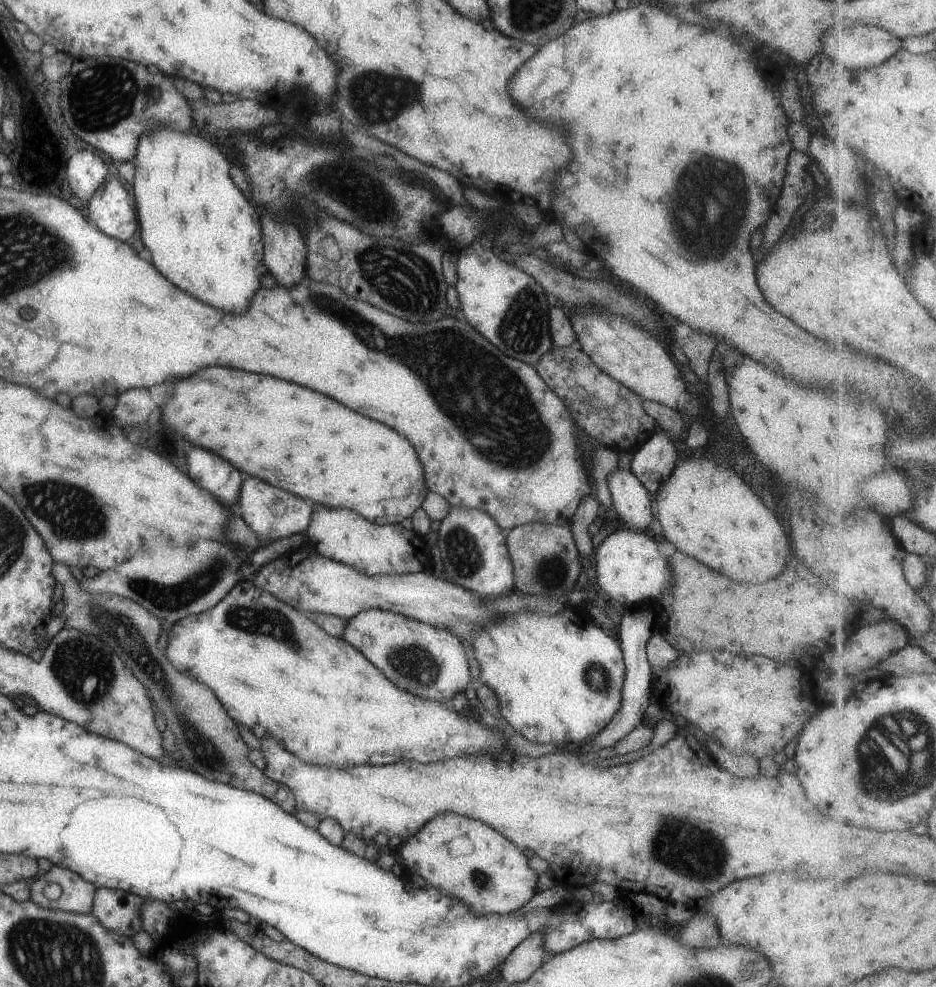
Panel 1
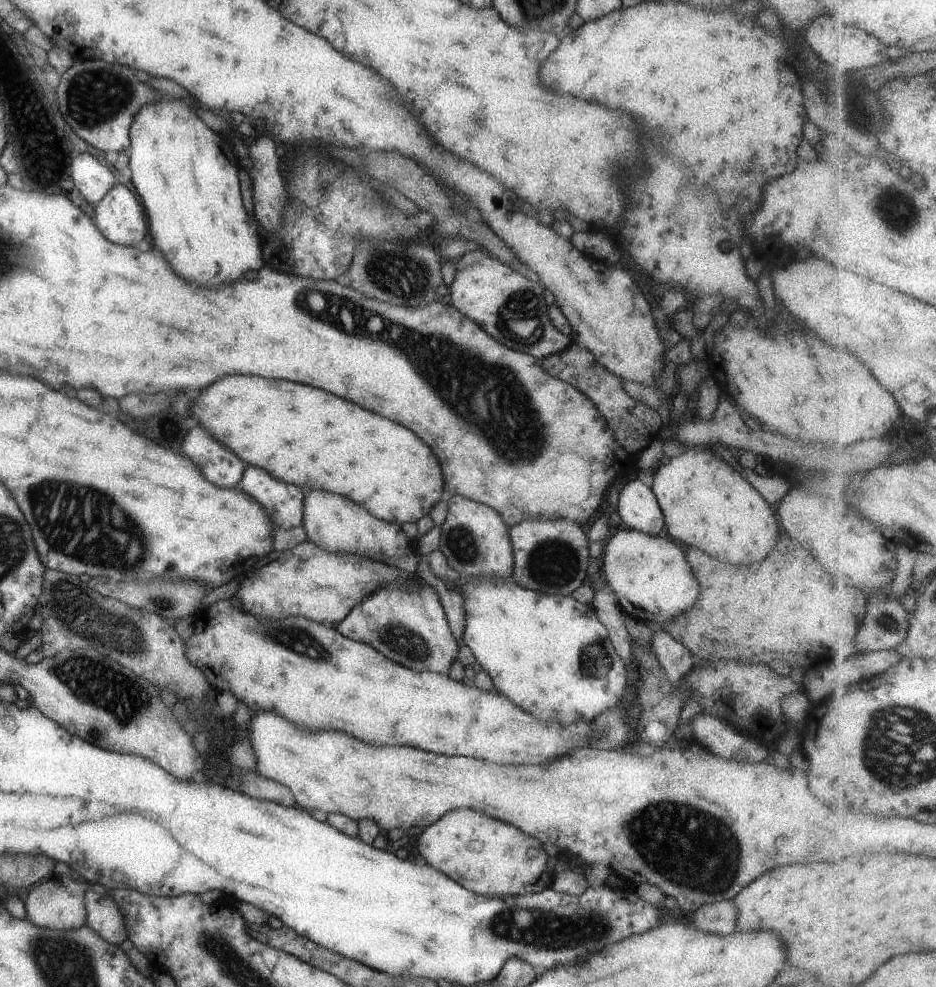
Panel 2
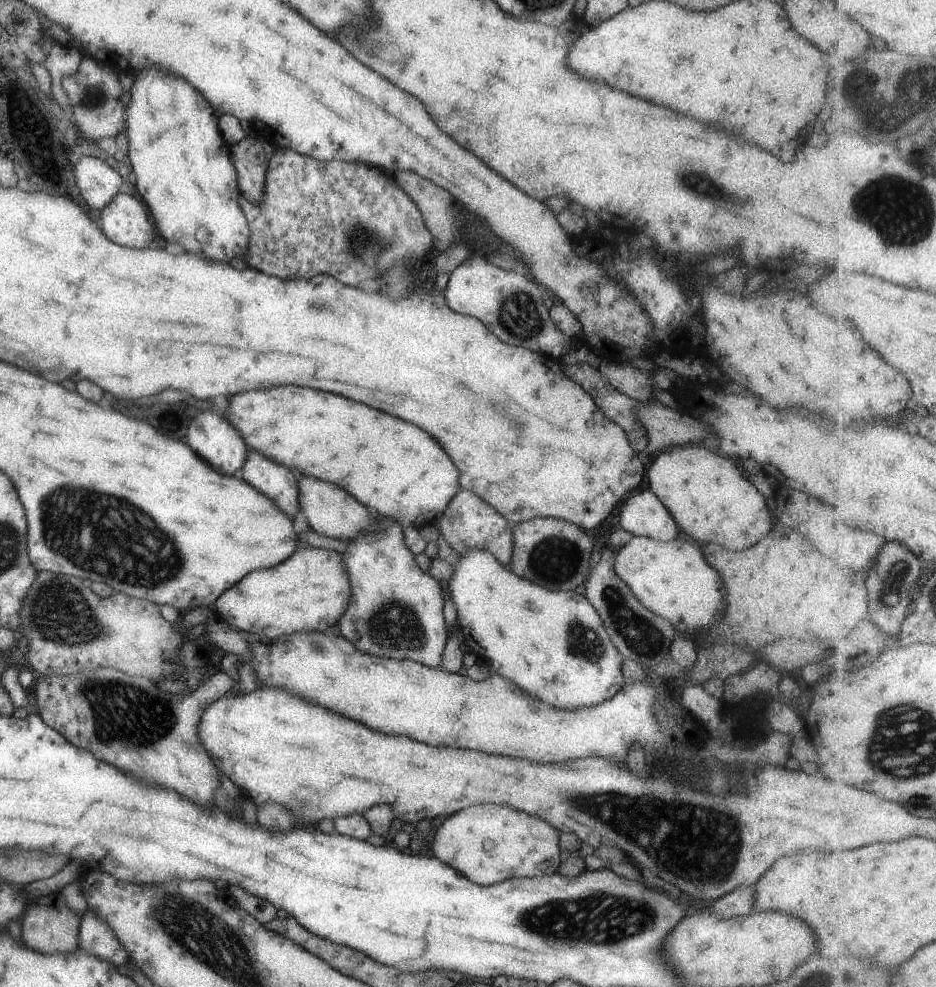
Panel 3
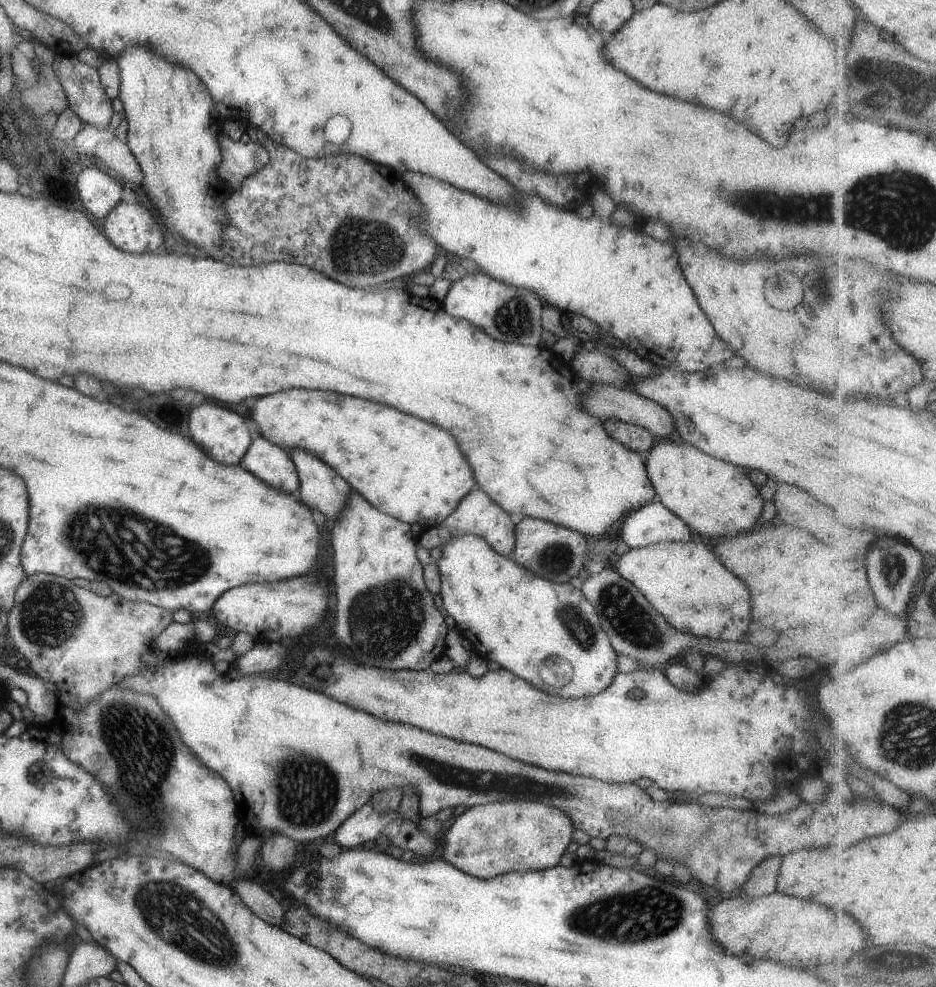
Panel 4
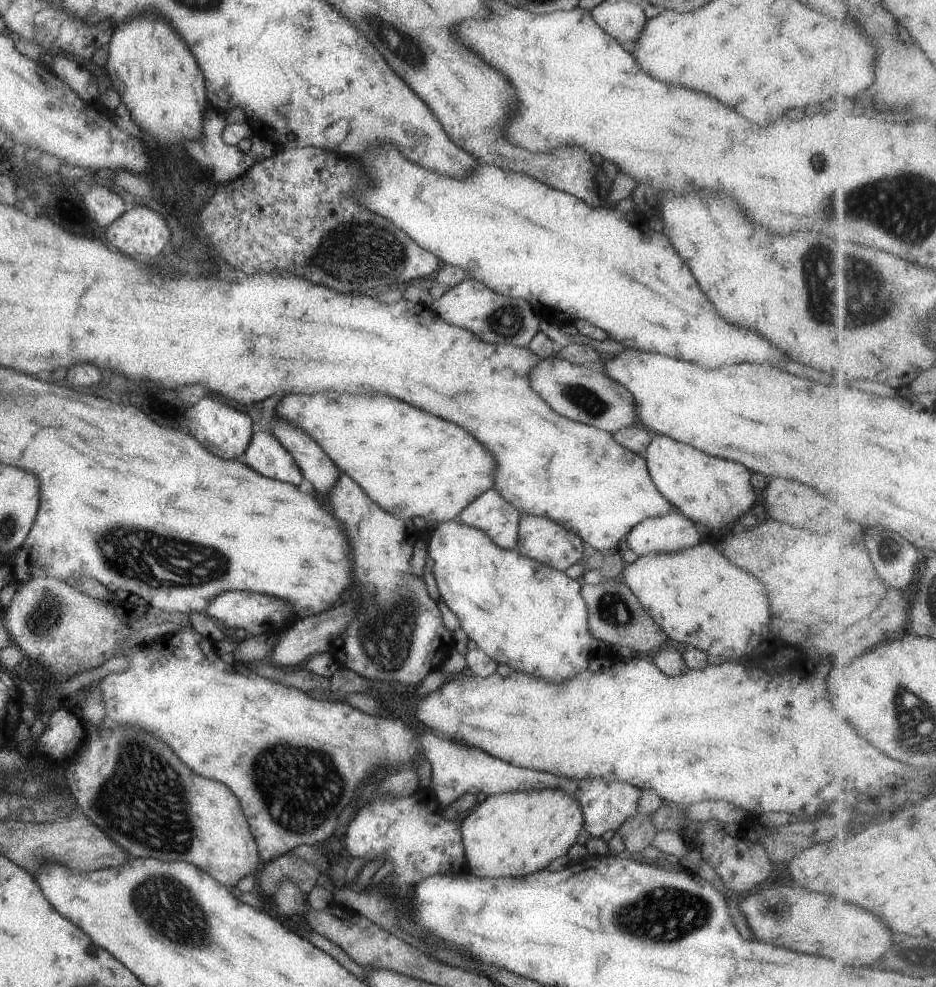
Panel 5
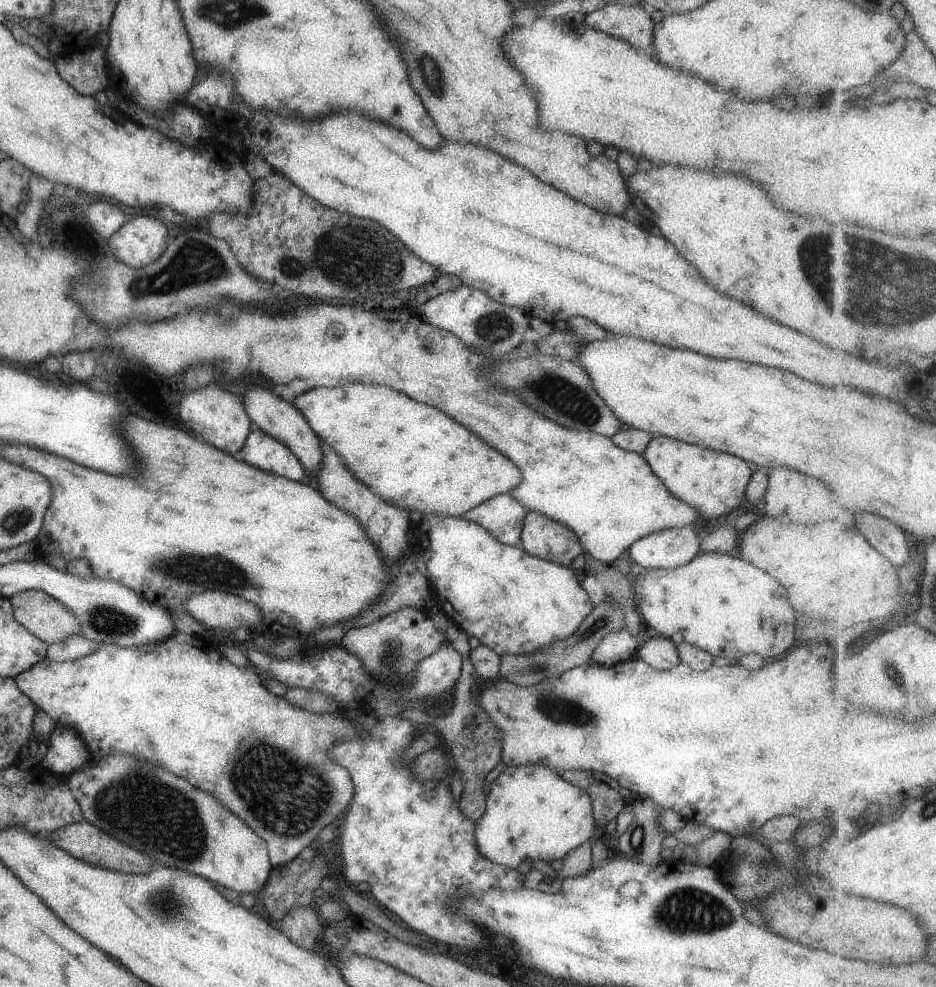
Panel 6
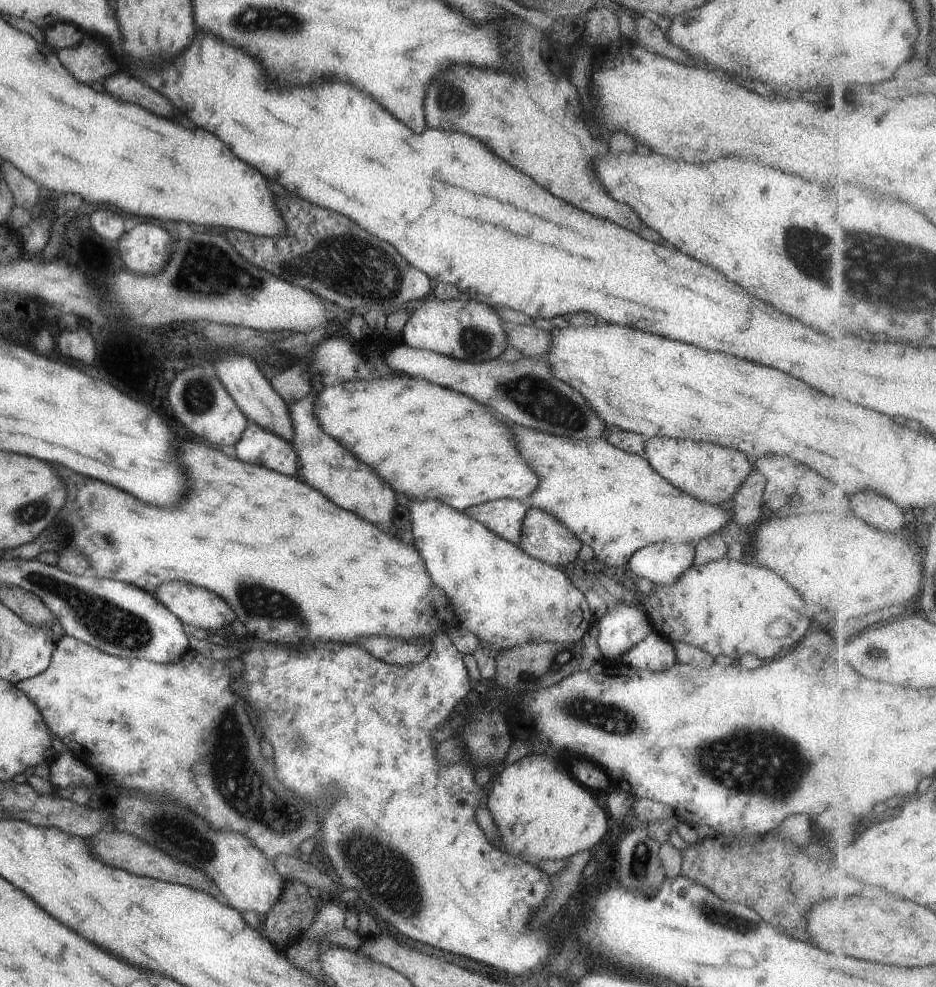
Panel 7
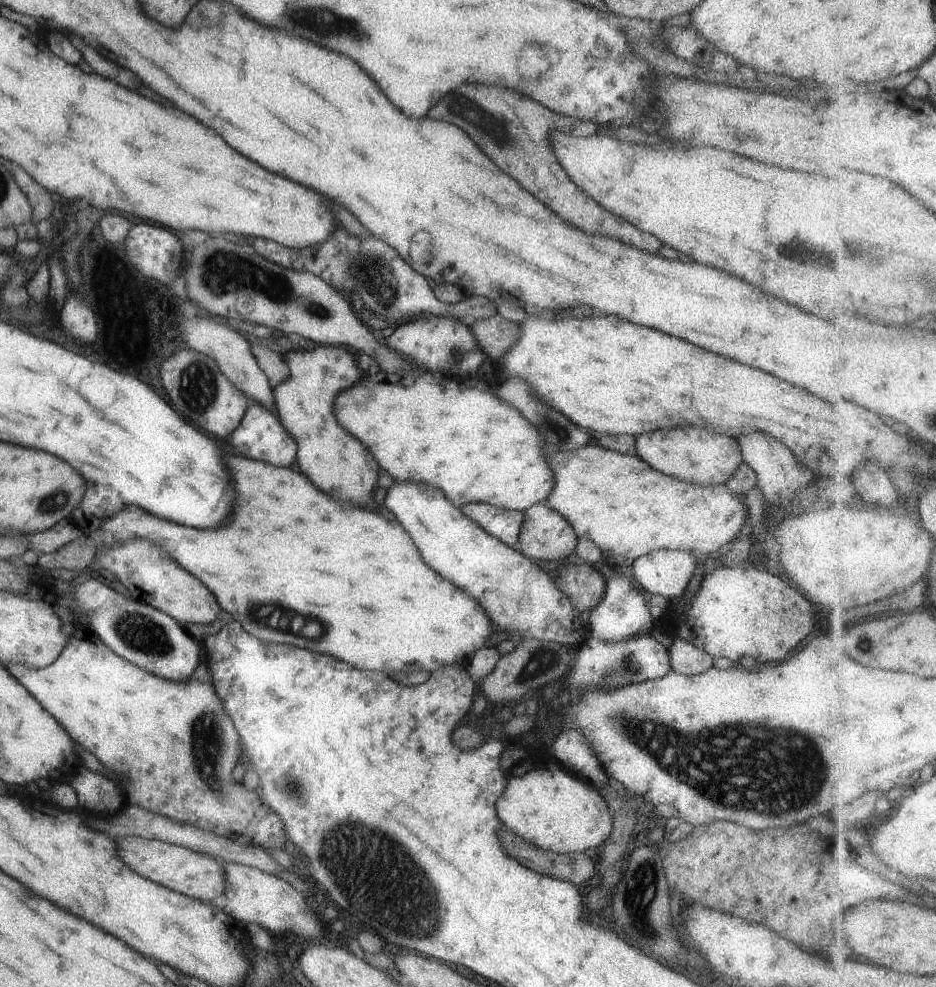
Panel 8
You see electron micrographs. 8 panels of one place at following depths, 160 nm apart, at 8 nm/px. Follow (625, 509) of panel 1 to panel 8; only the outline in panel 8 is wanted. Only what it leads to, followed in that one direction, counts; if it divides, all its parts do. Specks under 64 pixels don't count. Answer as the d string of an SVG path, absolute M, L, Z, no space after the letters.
M657 550L634 560L631 576L646 596L658 594L672 602L684 594L697 561L689 552Z

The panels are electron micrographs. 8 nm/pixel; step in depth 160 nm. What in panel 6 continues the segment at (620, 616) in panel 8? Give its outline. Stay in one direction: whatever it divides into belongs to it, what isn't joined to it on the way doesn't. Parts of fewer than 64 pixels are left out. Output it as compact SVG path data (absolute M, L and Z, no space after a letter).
M626 628L619 629L618 631L613 631L608 635L605 635L593 649L591 659L597 664L602 664L605 666L613 666L618 662L627 660L633 657L636 653L637 648L637 637L632 636L627 632Z

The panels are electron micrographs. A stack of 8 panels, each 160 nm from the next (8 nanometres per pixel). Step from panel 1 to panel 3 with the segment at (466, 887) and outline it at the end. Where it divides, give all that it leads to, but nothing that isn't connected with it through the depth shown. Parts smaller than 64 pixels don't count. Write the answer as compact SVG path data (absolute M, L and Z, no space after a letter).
M493 803L469 805L445 818L429 844L433 856L473 884L489 886L511 877L553 874L560 865L559 832L544 820Z

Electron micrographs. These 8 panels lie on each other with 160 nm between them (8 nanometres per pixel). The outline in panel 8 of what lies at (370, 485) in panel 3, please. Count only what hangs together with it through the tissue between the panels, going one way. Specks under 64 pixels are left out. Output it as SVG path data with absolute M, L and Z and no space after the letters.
M378 372L374 376L362 377L355 386L349 386L347 390L341 390L341 394L337 394L335 402L332 402L332 408L336 421L349 434L353 434L359 442L363 442L367 446L367 450L371 452L371 456L377 460L378 466L385 470L393 481L397 481L398 483L423 483L424 485L439 489L455 508L459 508L465 503L485 503L494 507L515 509L516 511L523 512L531 505L543 502L544 498L553 488L553 473L544 459L545 450L548 448L548 445L544 439L541 442L537 430L517 410L513 410L512 406L507 406L501 400L497 400L497 397L493 396L491 392L493 390L489 386L479 384L479 382L475 382L473 386L463 386L463 378L455 379L431 373L413 374L413 372L407 373L400 378L397 374Z

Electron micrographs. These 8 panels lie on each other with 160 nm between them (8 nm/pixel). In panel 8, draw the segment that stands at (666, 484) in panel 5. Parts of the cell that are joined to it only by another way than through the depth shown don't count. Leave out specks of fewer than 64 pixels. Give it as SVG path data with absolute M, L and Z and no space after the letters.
M681 427L655 431L635 437L636 456L661 474L681 478L694 485L723 485L743 463L735 438L699 427Z

